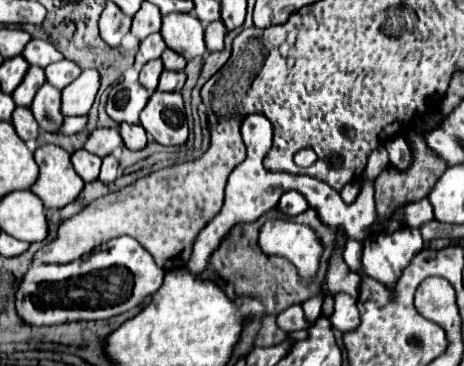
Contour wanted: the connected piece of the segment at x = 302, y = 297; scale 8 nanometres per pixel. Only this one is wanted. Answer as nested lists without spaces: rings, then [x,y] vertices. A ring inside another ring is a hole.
[[[309,207],[305,213],[301,213],[301,215],[297,215],[297,217],[289,217],[289,221],[295,221],[295,223],[303,223],[303,225],[313,227],[313,229],[319,233],[321,241],[325,243],[325,247],[327,247],[327,249],[325,249],[327,255],[325,255],[323,261],[321,261],[321,269],[317,271],[315,281],[313,281],[311,285],[307,285],[307,287],[301,285],[301,281],[299,281],[299,277],[297,277],[297,269],[293,267],[291,261],[287,261],[285,257],[279,257],[279,255],[267,255],[267,253],[263,253],[261,247],[259,247],[259,243],[257,243],[261,225],[263,225],[265,221],[269,221],[269,219],[277,219],[277,215],[279,215],[277,209],[271,209],[271,211],[265,213],[259,221],[253,221],[253,223],[249,223],[249,225],[247,225],[247,223],[235,225],[235,227],[229,231],[229,235],[225,237],[225,241],[221,243],[221,247],[219,247],[219,249],[213,253],[213,257],[211,257],[211,267],[213,267],[223,279],[235,283],[235,293],[237,293],[239,297],[259,295],[259,299],[267,305],[267,313],[273,313],[273,315],[285,311],[285,309],[291,307],[291,305],[301,305],[301,303],[305,303],[309,297],[323,295],[323,283],[325,283],[325,277],[327,277],[327,271],[329,271],[329,261],[331,261],[331,255],[333,255],[333,251],[335,251],[335,247],[337,247],[337,227],[325,225],[315,209]]]

